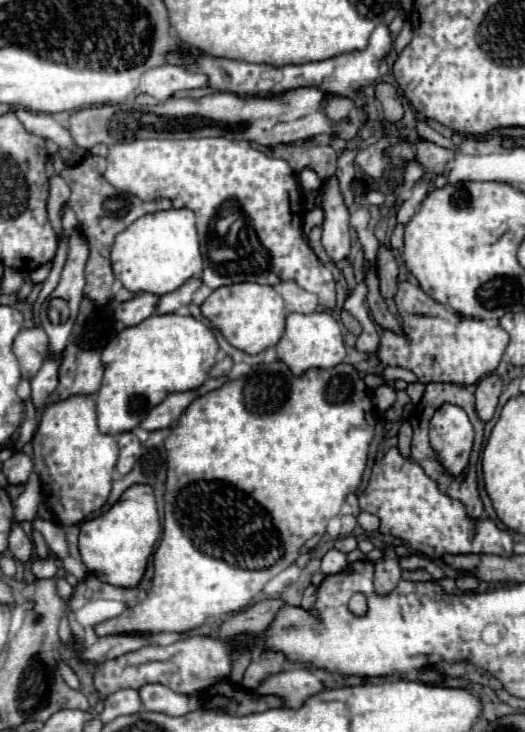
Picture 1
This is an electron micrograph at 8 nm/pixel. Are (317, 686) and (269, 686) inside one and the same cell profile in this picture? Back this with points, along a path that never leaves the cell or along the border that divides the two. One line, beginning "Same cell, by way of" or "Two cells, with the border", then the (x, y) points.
Same cell, by way of (288, 691)

